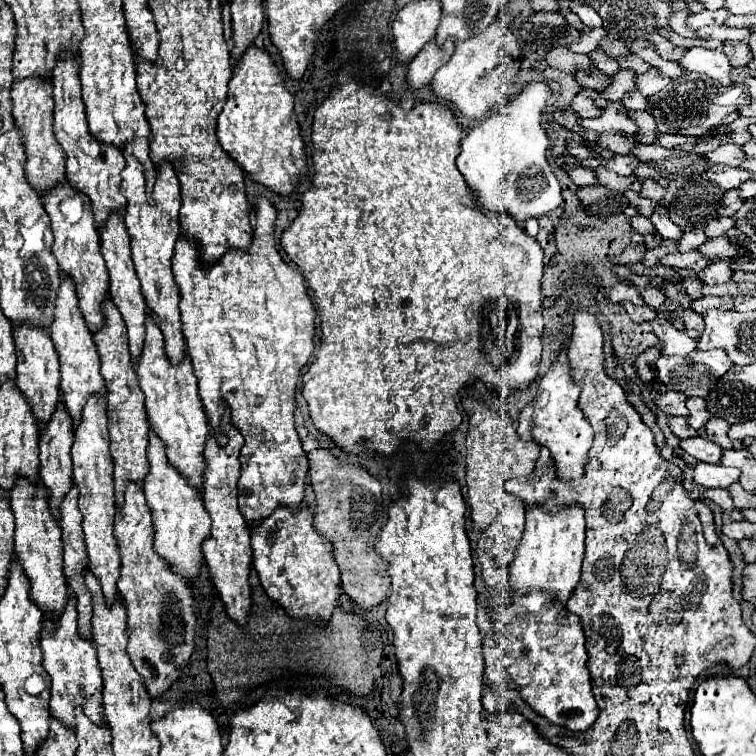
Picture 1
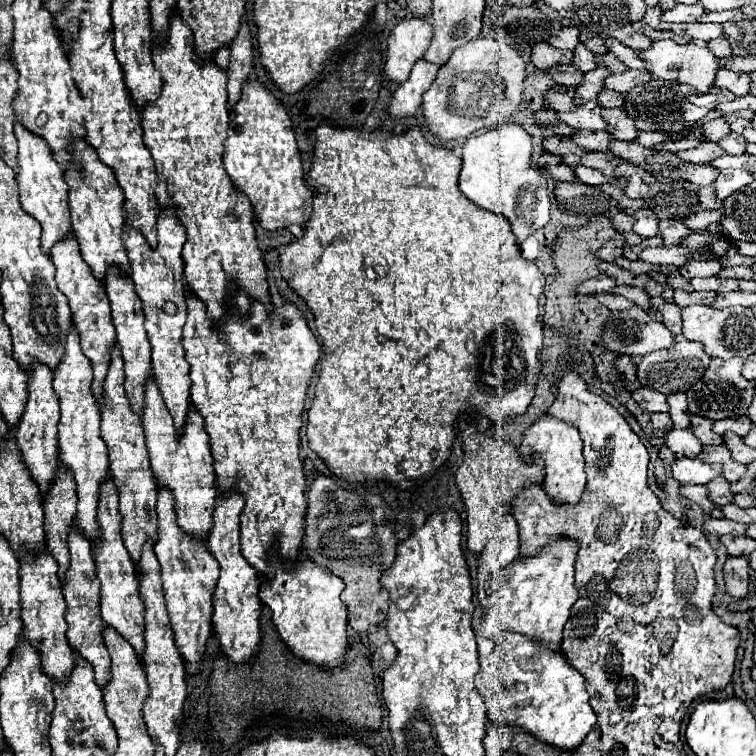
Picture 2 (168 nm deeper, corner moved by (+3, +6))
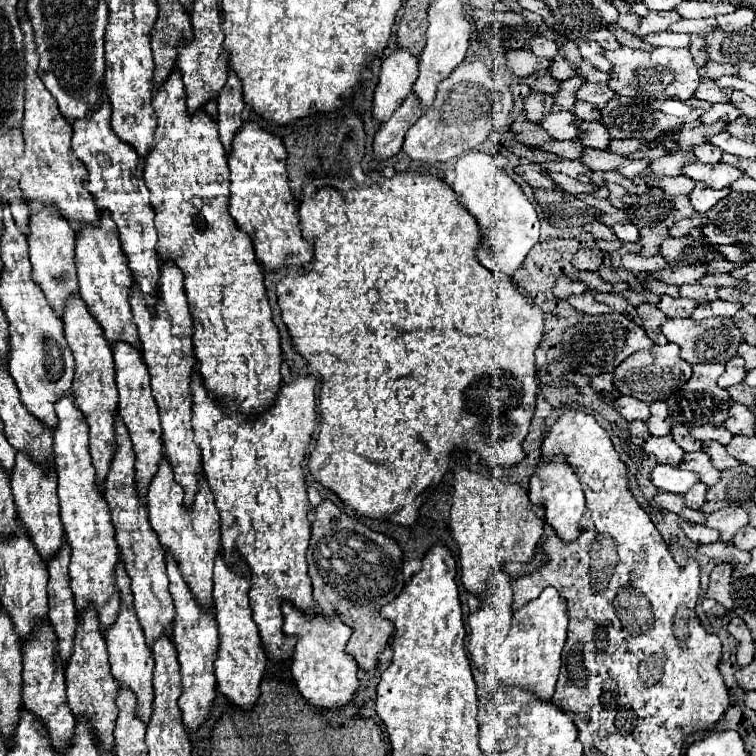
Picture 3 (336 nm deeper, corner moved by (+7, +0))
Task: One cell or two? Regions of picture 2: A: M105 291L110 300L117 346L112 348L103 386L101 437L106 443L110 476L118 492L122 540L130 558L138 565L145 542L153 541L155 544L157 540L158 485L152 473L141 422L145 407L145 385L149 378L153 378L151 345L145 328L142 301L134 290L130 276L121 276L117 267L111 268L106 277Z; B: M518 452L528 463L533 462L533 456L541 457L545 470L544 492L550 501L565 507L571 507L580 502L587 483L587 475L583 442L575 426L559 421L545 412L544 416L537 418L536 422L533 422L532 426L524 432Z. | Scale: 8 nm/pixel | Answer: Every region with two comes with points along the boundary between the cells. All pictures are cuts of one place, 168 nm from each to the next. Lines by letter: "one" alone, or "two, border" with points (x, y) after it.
A: two, border (117, 345), (122, 359), (125, 396), (128, 399), (129, 407), (141, 417)
B: one

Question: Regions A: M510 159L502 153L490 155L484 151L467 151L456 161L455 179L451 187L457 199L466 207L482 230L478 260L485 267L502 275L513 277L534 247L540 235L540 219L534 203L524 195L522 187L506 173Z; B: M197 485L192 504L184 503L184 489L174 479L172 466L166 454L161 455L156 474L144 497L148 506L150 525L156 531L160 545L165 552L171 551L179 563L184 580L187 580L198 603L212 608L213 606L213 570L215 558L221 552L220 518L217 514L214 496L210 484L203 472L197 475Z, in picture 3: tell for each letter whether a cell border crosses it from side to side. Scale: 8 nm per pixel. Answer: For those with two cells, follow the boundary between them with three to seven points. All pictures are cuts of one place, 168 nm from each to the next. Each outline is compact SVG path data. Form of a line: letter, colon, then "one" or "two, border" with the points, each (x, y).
A: one
B: one

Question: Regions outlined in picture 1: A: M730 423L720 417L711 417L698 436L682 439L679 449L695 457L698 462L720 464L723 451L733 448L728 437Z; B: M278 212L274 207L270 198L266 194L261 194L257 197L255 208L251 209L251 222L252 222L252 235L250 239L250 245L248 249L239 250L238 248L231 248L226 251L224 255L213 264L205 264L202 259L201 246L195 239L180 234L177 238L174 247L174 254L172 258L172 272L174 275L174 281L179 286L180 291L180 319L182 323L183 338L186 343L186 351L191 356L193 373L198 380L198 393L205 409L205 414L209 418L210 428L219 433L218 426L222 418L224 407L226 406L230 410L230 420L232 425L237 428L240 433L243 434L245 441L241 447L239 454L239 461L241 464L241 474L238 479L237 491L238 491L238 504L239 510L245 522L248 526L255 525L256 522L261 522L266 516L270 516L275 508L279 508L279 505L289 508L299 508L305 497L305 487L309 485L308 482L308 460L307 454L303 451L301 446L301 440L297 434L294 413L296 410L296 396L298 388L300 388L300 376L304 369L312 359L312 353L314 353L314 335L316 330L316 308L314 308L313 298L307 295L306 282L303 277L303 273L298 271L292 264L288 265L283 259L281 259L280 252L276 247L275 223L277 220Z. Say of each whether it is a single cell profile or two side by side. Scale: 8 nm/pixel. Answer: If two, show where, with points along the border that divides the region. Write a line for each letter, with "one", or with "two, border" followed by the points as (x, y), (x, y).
A: two, border (702, 434), (713, 441), (724, 449)
B: one

